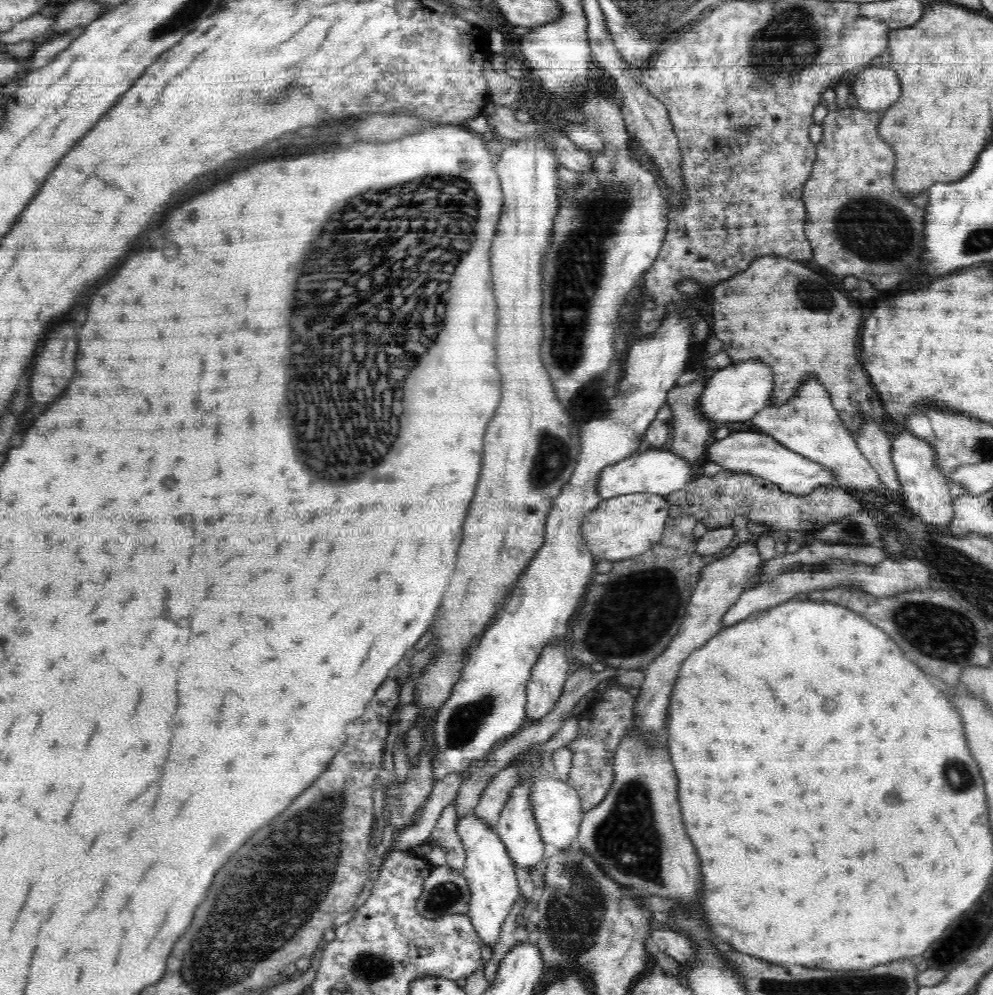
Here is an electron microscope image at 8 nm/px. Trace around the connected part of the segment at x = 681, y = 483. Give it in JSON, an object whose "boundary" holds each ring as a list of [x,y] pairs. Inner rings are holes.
{"boundary":[[[666,448],[642,449],[631,458],[604,468],[598,479],[597,490],[603,499],[637,493],[667,497],[678,491],[684,491],[698,476],[702,476],[702,465],[703,462],[699,462],[695,466]]]}

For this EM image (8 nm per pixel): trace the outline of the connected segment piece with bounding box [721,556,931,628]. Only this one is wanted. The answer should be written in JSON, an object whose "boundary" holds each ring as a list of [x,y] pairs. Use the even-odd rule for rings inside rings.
{"boundary":[[[908,556],[900,559],[887,558],[880,564],[860,564],[849,560],[828,560],[825,564],[813,568],[801,567],[797,570],[782,572],[770,582],[756,584],[750,587],[739,597],[738,600],[726,611],[721,618],[722,628],[732,626],[750,614],[772,608],[776,604],[782,604],[792,599],[797,594],[812,592],[816,588],[828,588],[834,590],[835,586],[842,585],[846,588],[856,587],[867,594],[878,597],[894,596],[903,591],[926,591],[930,587],[930,568],[918,559]]]}

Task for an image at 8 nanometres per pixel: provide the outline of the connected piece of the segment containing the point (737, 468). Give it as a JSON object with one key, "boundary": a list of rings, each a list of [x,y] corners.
{"boundary":[[[722,432],[720,440],[714,440],[706,452],[705,460],[710,460],[721,469],[734,472],[735,474],[750,474],[762,477],[776,484],[783,492],[804,496],[819,487],[837,485],[835,475],[819,462],[809,460],[804,456],[792,451],[767,433],[760,432]]]}

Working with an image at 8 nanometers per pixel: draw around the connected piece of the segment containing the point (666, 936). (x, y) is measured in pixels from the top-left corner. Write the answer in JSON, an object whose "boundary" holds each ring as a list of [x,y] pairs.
{"boundary":[[[664,928],[652,930],[650,938],[646,940],[648,954],[663,953],[674,958],[681,966],[690,966],[696,962],[696,944],[692,943],[684,934],[678,934],[676,930]]]}

